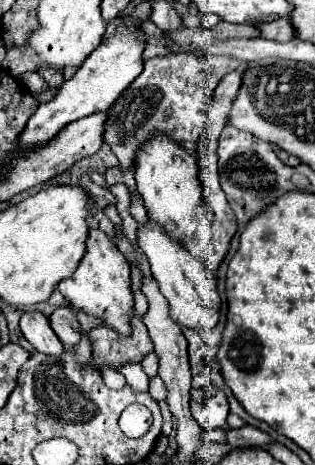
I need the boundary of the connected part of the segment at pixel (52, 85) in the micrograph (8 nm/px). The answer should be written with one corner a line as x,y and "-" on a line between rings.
41,69
37,73
45,79
45,83
47,83
49,89
59,89
63,85
63,81
65,81
63,69

